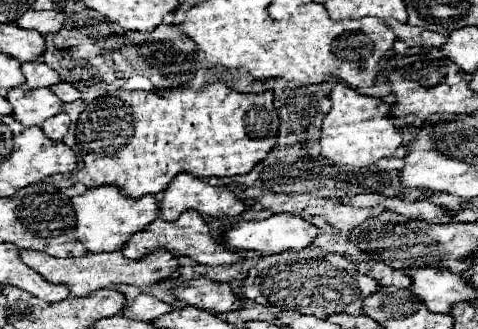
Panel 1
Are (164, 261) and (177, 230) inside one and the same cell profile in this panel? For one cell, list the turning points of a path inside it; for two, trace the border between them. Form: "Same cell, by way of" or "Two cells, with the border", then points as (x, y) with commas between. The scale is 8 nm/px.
Two cells, with the border (121, 251), (125, 258), (133, 260), (140, 260), (144, 255), (156, 249), (165, 249), (173, 253)

